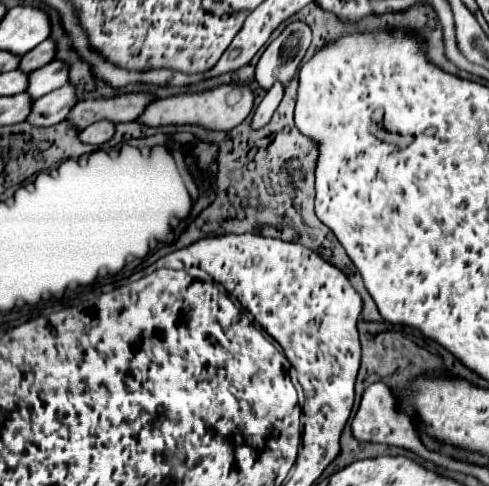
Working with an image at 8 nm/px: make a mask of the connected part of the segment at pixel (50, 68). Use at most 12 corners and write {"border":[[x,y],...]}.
{"border":[[55,59],[29,75],[33,99],[69,83],[69,65]]}

